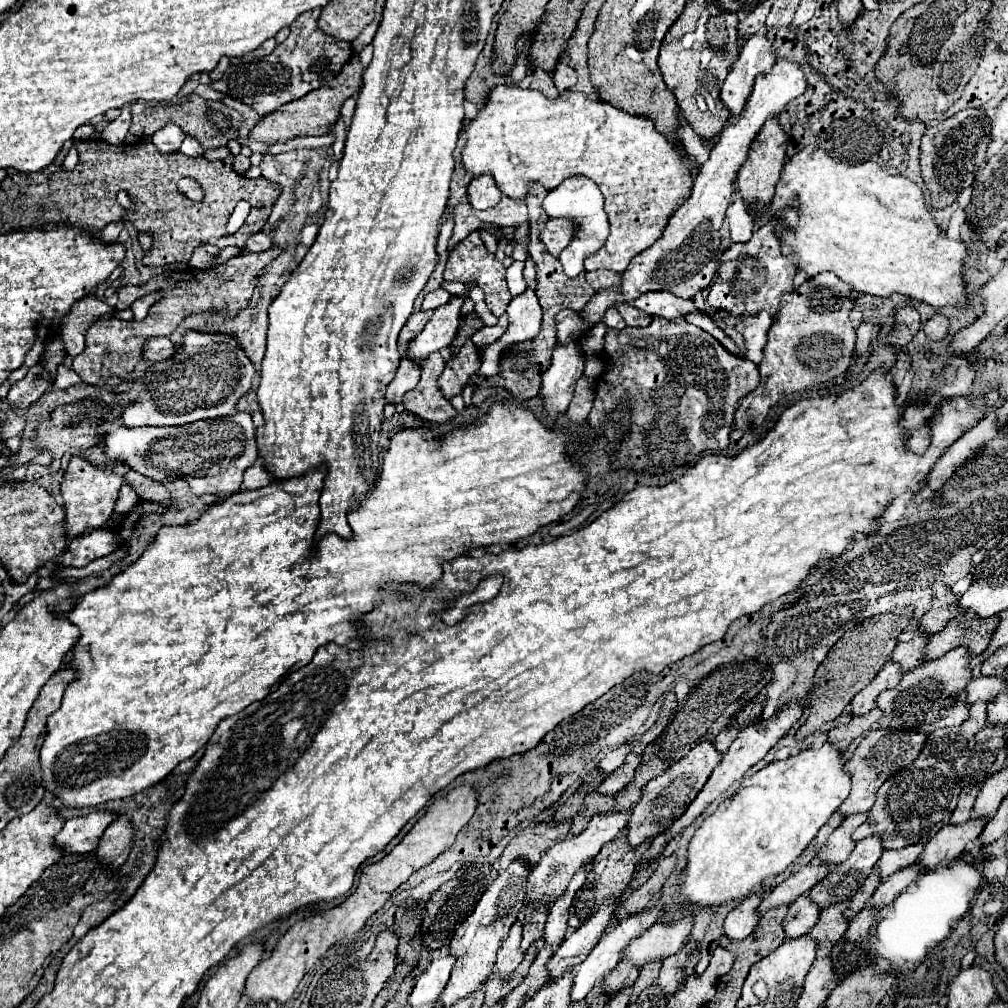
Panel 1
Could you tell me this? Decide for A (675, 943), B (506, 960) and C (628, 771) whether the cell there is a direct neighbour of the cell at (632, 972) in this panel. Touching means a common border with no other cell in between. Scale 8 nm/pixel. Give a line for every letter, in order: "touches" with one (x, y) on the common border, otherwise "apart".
A: touches (632, 962)
B: apart
C: apart

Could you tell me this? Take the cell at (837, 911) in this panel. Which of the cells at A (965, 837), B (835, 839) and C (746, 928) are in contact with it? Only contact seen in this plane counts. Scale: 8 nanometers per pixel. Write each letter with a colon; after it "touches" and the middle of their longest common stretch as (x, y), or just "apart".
A: apart
B: apart
C: apart

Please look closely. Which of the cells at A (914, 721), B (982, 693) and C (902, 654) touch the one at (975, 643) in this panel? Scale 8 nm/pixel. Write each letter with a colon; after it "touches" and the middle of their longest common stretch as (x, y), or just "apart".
A: touches (950, 650)
B: apart
C: touches (925, 648)

